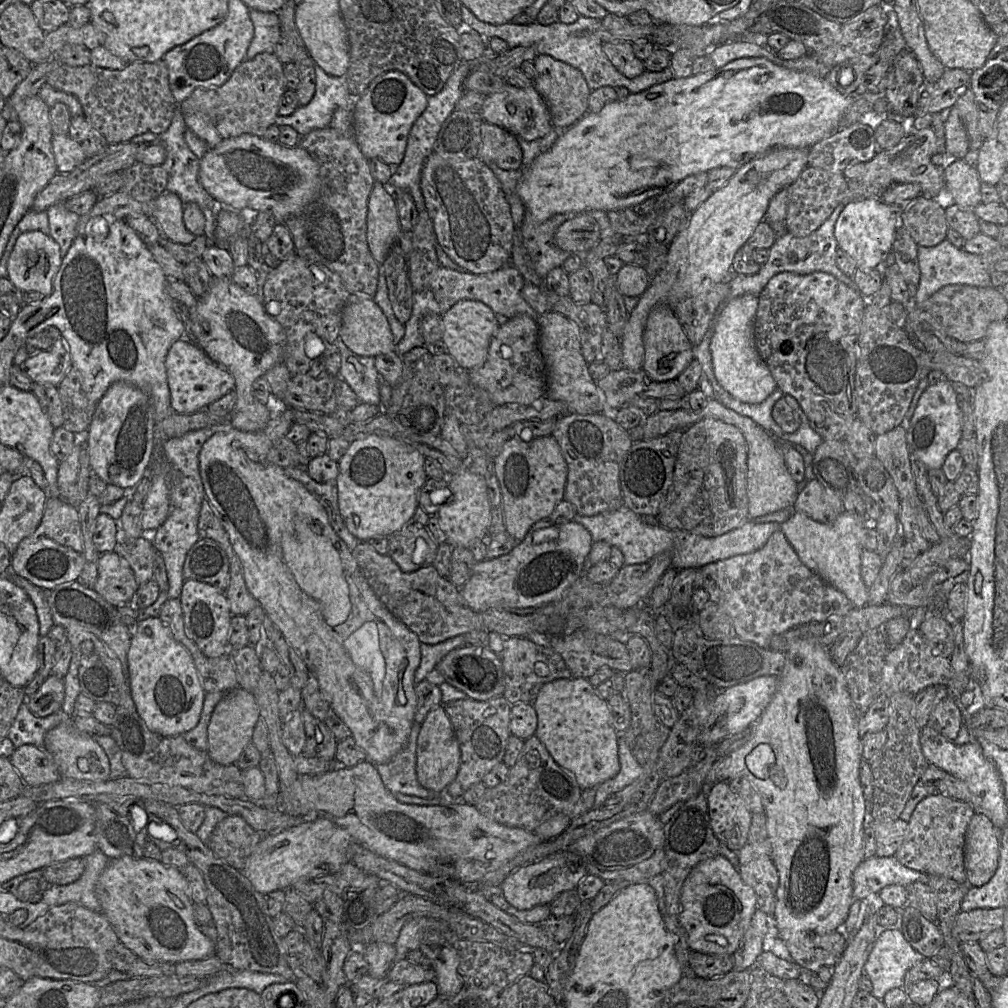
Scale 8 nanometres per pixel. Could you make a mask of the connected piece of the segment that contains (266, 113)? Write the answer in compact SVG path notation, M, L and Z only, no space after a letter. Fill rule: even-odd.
M260 53L251 60L244 59L223 85L194 90L179 104L179 109L182 114L201 112L209 116L222 139L242 134L262 137L274 124L281 97L286 91L283 66L274 53Z

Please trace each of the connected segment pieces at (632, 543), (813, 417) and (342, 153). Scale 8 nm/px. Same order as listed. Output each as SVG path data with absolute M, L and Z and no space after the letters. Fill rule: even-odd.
M626 506L602 512L595 516L575 514L573 521L580 523L591 534L593 542L604 541L616 546L624 556L625 565L646 563L660 553L669 552L672 557L671 567L701 568L709 563L724 560L736 555L747 554L761 549L769 537L781 525L777 522L757 523L751 519L719 536L702 536L686 530L669 529L661 526L657 517L642 517Z
M780 272L769 280L758 296L754 323L758 353L769 367L777 388L797 400L810 427L823 440L845 440L852 423L858 418L855 376L865 309L865 298L858 289L825 272L806 275Z
M329 126L301 136L298 146L306 150L319 167L320 192L300 214L285 221L295 253L304 259L322 264L339 275L350 294L367 294L373 298L377 290L380 265L372 257L366 240L368 199L375 182L369 171L368 159L361 153L354 138L344 137Z

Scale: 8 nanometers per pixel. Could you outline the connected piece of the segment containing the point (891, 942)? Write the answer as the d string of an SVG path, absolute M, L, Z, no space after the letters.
M898 927L881 928L863 967L863 974L867 975L872 983L871 994L882 1000L886 992L891 989L904 988L907 991L908 986L905 984L905 975L910 968L923 959L925 957L905 940Z

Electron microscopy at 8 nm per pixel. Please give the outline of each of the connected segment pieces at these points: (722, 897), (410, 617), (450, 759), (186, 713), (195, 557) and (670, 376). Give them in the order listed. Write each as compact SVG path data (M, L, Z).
M717 855L698 863L685 879L680 895L679 922L686 932L690 950L705 954L732 955L739 947L756 909L754 889L743 881L739 871L726 857Z
M360 542L351 553L377 598L395 618L417 635L420 643L434 645L473 630L485 631L482 613L468 608L460 589L447 578L440 576L434 566L429 565L409 573L403 572L387 554L378 554L367 542Z
M443 705L432 708L421 722L416 743L416 775L419 783L436 793L444 793L460 765L460 748Z
M158 617L147 618L132 628L127 663L132 699L150 731L173 737L197 725L206 693L190 653Z
M200 538L186 555L183 576L225 591L230 577L226 552L214 540Z
M658 304L649 313L643 333L643 342L645 352L642 369L654 381L675 380L693 360L693 346L674 310L666 304Z

